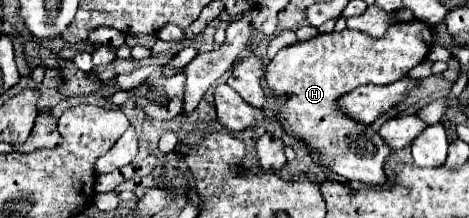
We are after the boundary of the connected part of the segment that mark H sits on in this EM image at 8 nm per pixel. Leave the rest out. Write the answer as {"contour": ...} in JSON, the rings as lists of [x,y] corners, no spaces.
{"contour":[[[412,19],[408,25],[392,25],[384,37],[372,37],[364,31],[350,31],[344,29],[340,33],[332,31],[328,35],[316,35],[314,39],[294,43],[290,47],[284,47],[278,51],[278,55],[268,63],[264,83],[268,89],[274,91],[276,103],[276,119],[286,135],[290,135],[296,141],[302,141],[310,153],[310,157],[316,157],[320,165],[334,171],[336,175],[346,177],[348,181],[362,181],[366,185],[382,185],[386,181],[384,175],[384,163],[388,159],[388,147],[382,145],[382,137],[376,131],[370,131],[370,125],[350,121],[338,107],[338,99],[350,91],[354,91],[358,85],[374,83],[374,85],[388,85],[394,83],[410,73],[412,67],[424,61],[434,41],[432,27],[424,21]]]}

